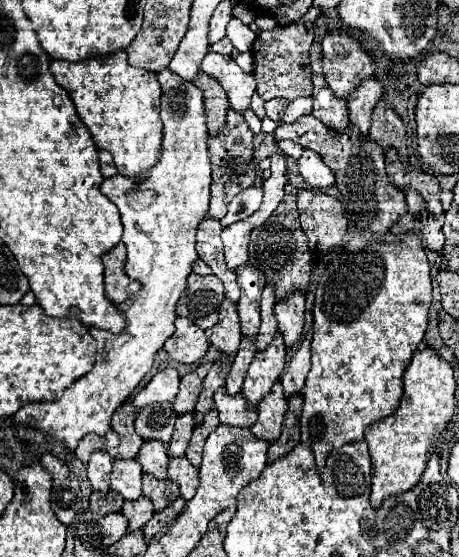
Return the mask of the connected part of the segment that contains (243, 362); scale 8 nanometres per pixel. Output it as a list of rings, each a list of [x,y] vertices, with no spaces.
[[[242,337],[242,343],[240,343],[240,349],[232,361],[232,369],[226,377],[226,391],[230,395],[238,395],[242,391],[242,383],[244,383],[244,377],[246,377],[246,371],[250,367],[250,361],[254,359],[256,355],[256,339],[254,337]]]

